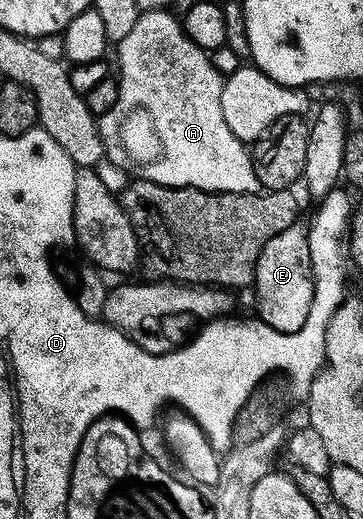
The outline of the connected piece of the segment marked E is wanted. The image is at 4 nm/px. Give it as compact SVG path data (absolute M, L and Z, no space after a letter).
M304 222L292 223L283 233L271 237L259 253L257 268L253 274L252 290L257 290L256 318L279 329L279 333L295 333L303 329L307 313L315 310L313 301L313 262L309 248L309 227Z

